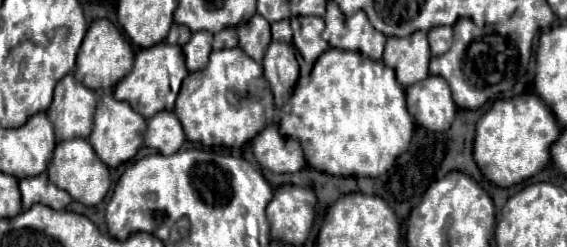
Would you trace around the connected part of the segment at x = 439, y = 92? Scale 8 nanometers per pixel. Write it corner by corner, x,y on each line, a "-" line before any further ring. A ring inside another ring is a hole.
428,76
424,82
408,86
406,100
412,118
428,130
448,130
454,120
456,104
452,100
450,86
440,76

